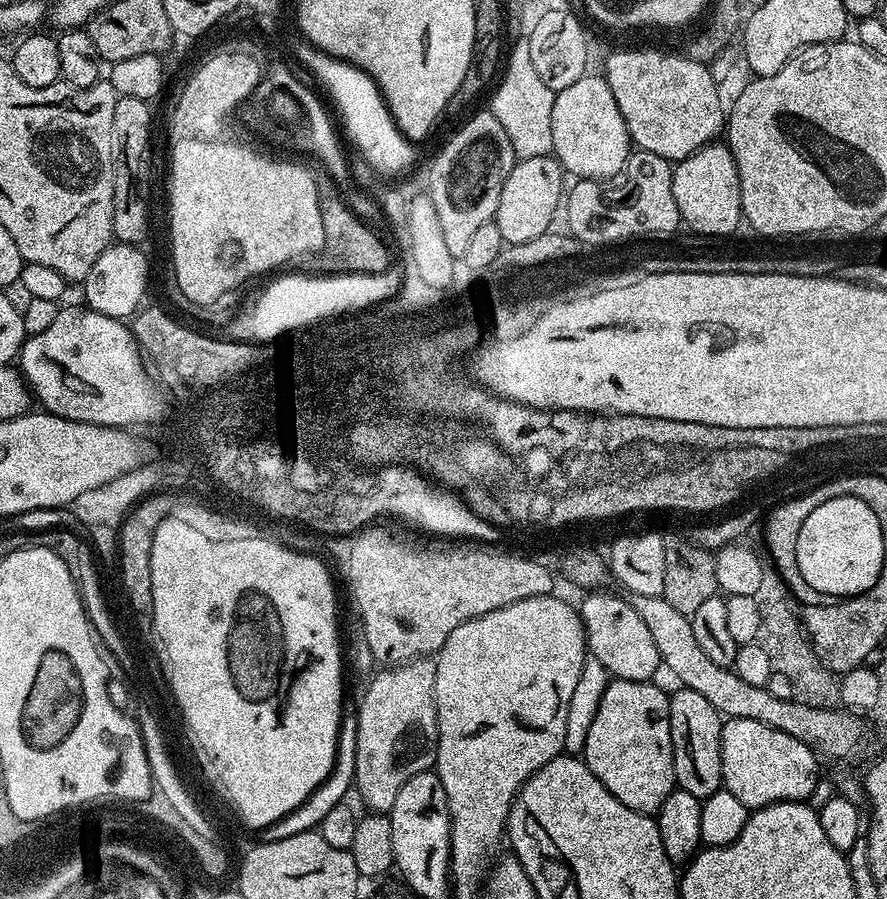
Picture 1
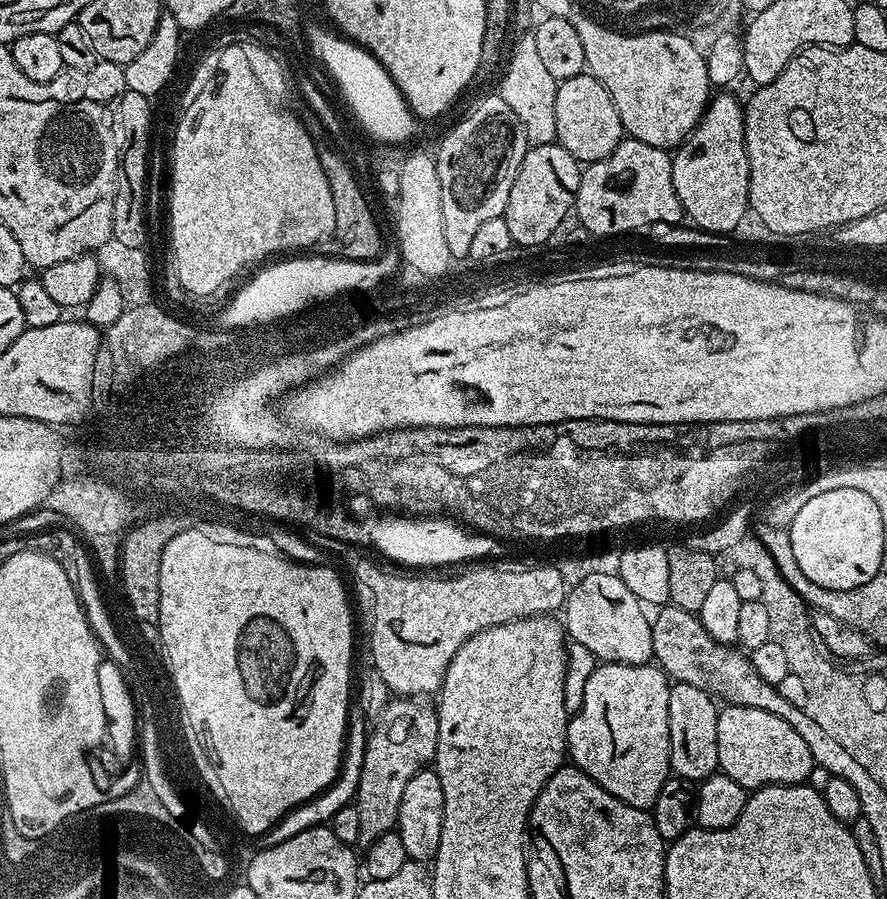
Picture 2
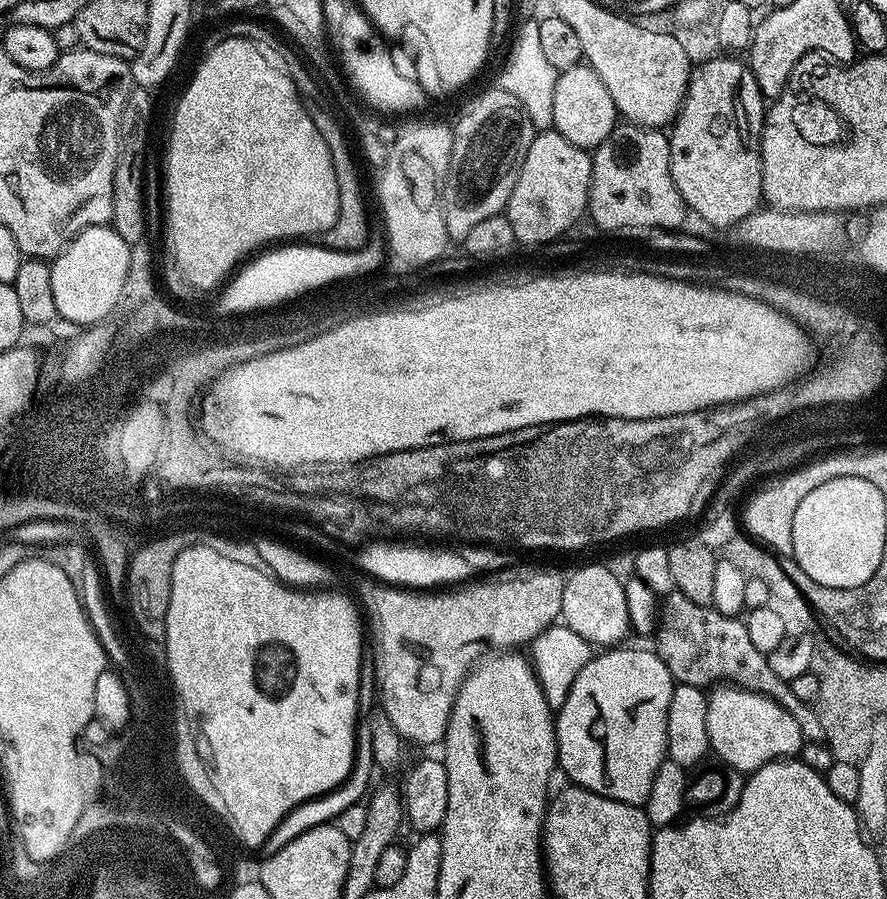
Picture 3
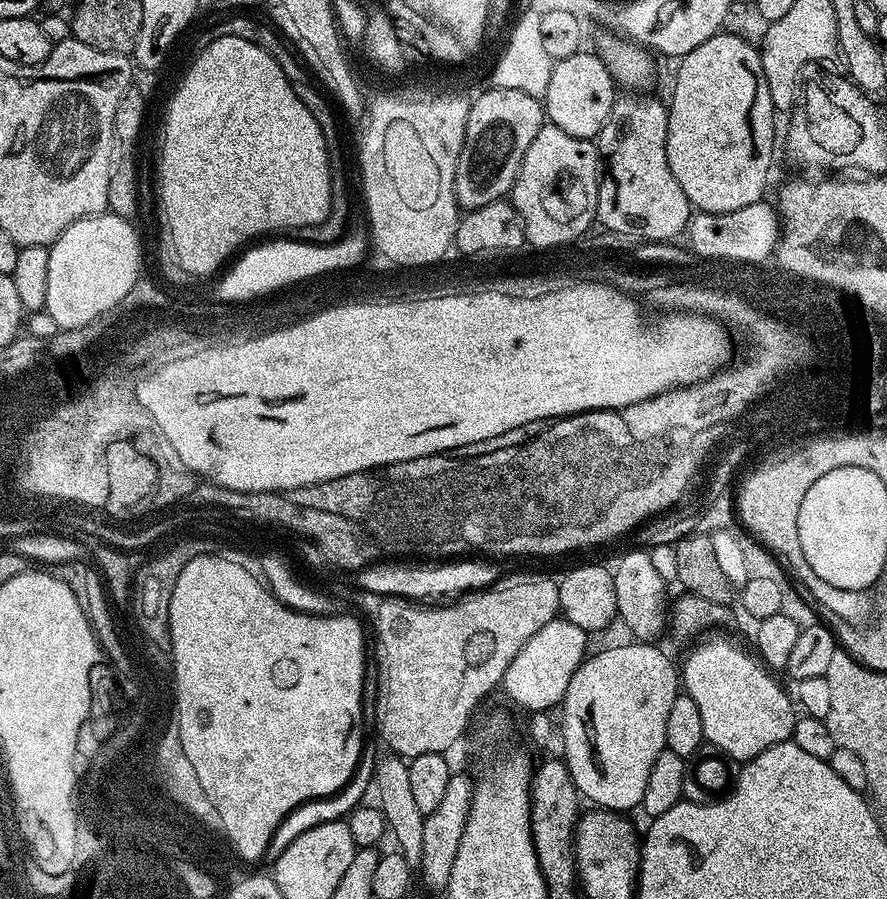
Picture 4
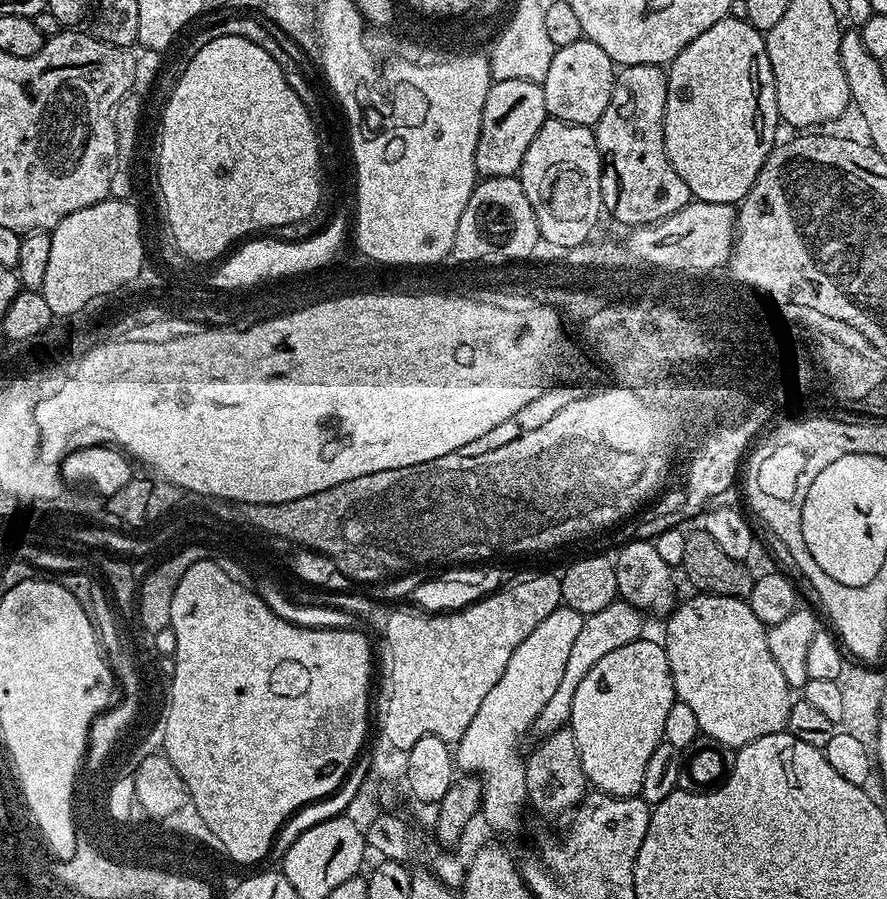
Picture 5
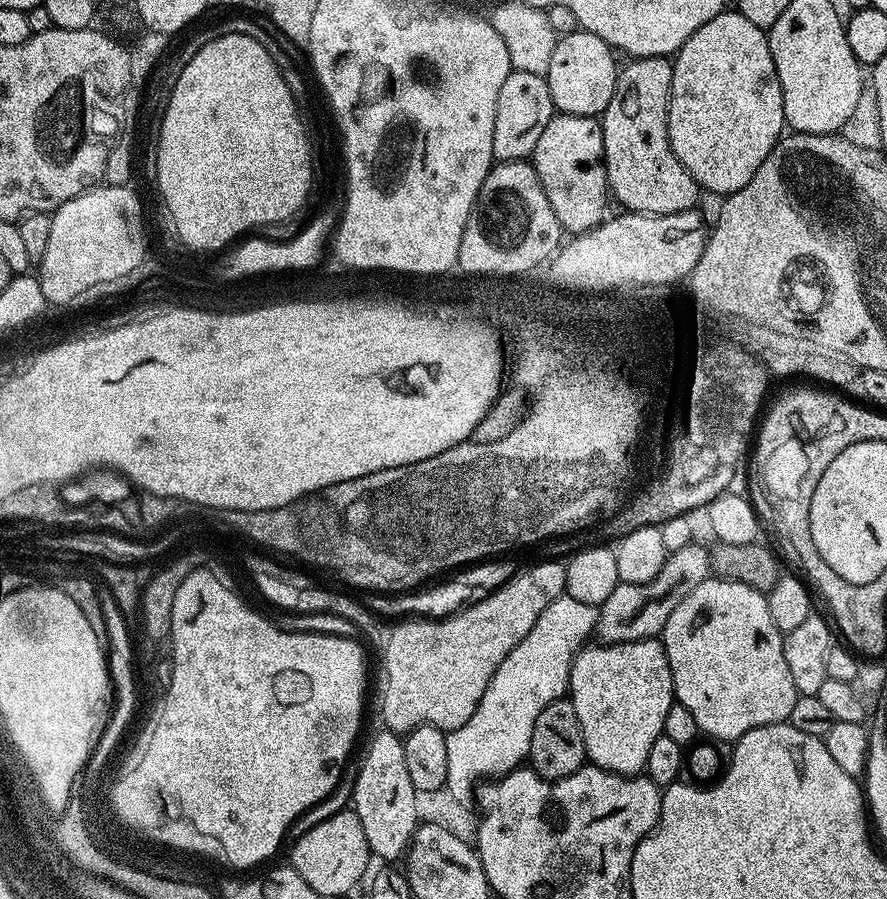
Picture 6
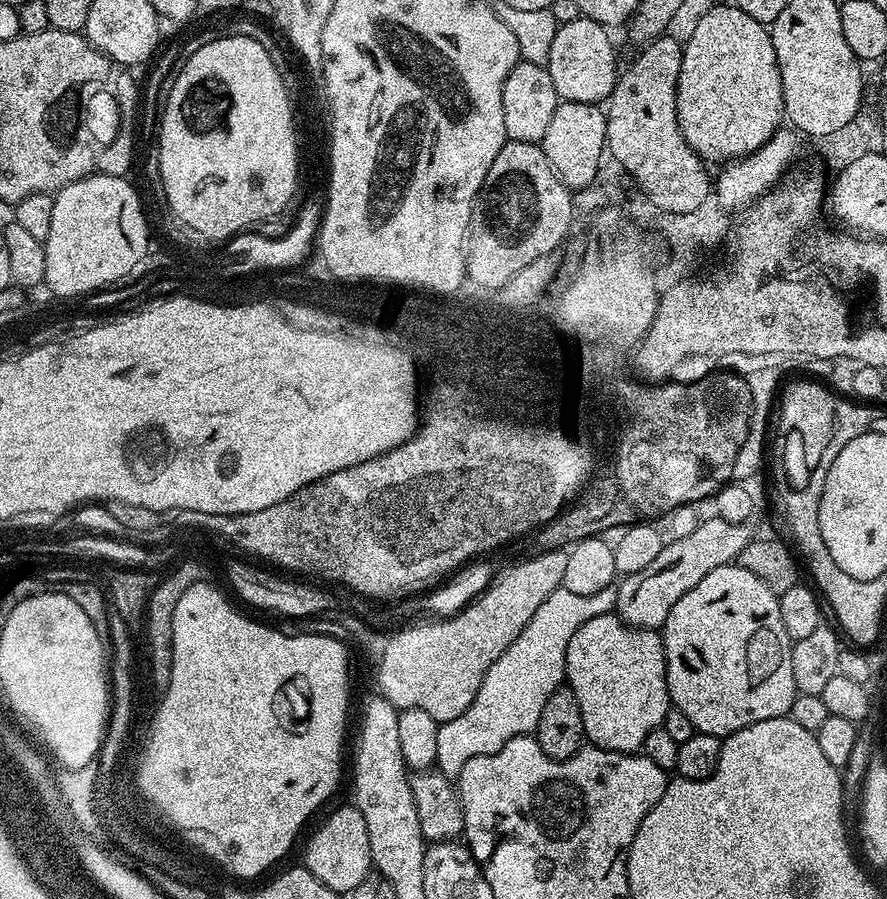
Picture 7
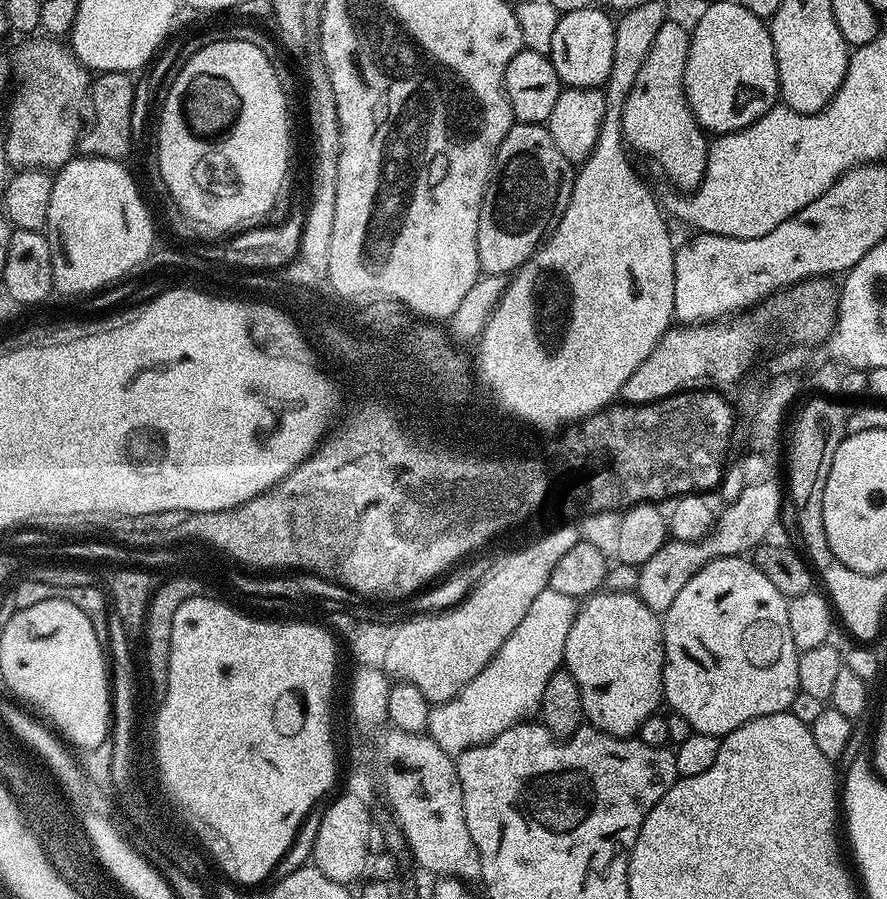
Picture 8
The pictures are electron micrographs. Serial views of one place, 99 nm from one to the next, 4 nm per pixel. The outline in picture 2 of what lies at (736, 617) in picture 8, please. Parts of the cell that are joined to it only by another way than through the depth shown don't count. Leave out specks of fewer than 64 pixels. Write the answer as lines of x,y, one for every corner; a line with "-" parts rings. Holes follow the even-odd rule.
728,704
719,709
719,771
749,790
767,784
802,784
813,768
810,749
789,722
767,710

